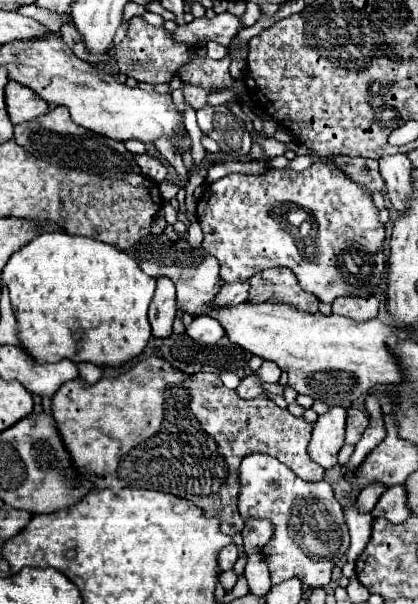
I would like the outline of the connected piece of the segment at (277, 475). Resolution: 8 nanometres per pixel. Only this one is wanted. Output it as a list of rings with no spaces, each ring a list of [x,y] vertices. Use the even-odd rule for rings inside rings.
[[[251,454],[241,462],[241,490],[239,490],[239,514],[249,518],[267,518],[273,524],[273,536],[267,546],[263,546],[261,554],[267,562],[269,556],[269,574],[271,584],[281,584],[289,578],[299,578],[309,588],[323,588],[331,582],[331,570],[333,566],[343,558],[347,552],[347,524],[343,510],[337,508],[337,498],[333,496],[331,486],[321,482],[303,482],[295,476],[295,472],[279,462],[277,458],[271,458],[267,454]]]

